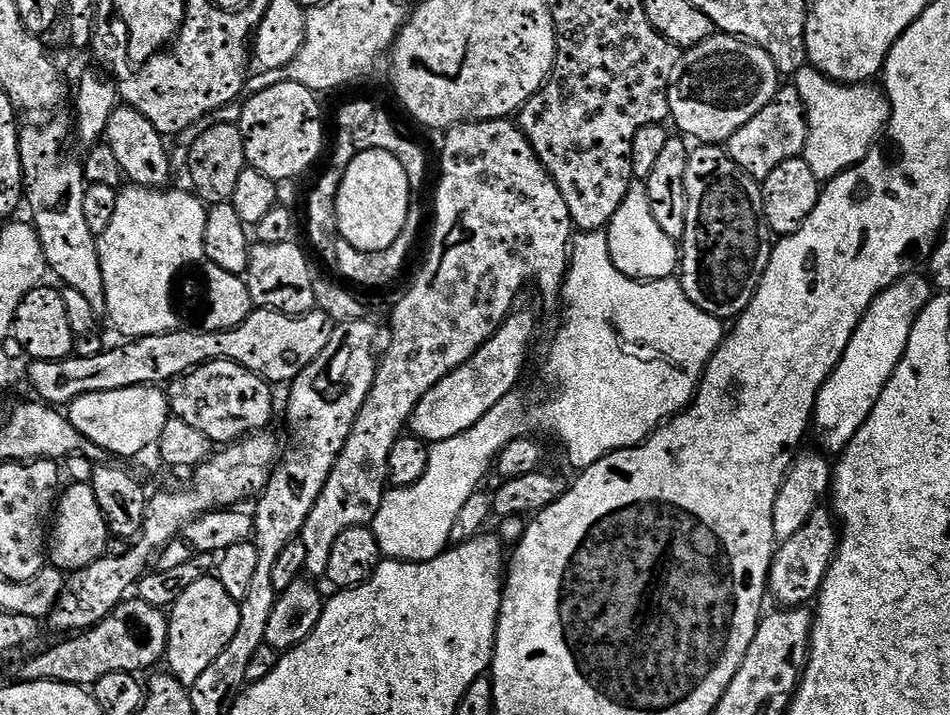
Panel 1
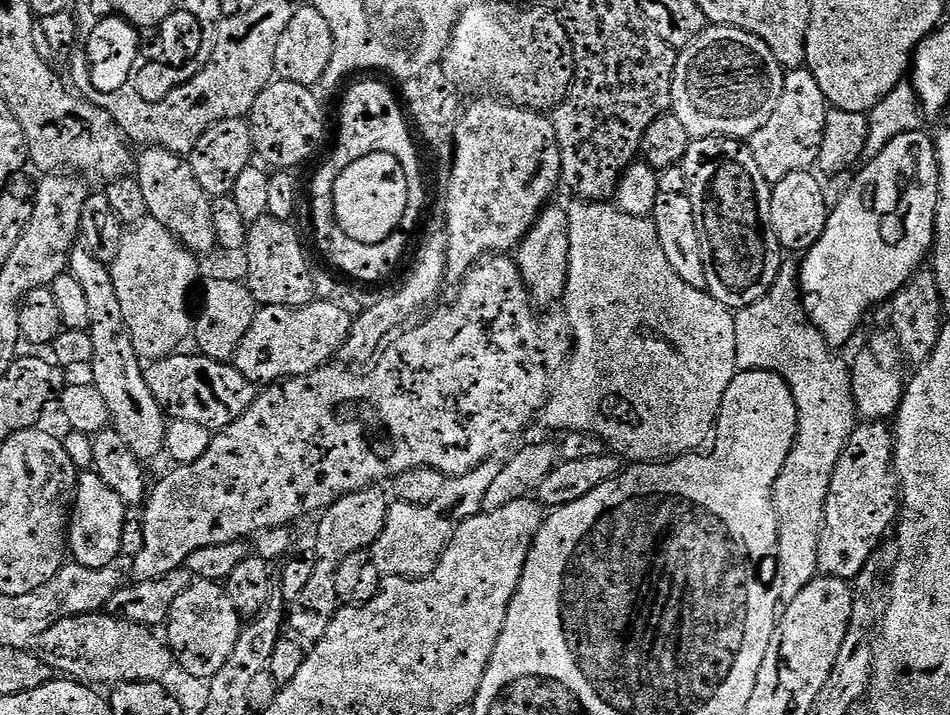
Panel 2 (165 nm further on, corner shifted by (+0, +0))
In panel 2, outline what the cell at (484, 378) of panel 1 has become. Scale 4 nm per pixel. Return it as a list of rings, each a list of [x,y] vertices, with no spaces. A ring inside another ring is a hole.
[[[552,202],[541,210],[526,238],[522,238],[520,245],[514,249],[514,261],[537,309],[548,310],[544,308],[563,301],[570,274],[570,218],[567,207],[559,208],[556,202]]]

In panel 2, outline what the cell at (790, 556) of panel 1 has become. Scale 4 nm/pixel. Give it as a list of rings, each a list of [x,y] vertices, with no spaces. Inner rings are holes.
[[[860,422],[857,423],[856,429],[850,434],[848,445],[842,450],[842,454],[838,458],[838,466],[834,466],[834,474],[830,478],[830,490],[826,498],[826,510],[824,511],[824,525],[822,526],[822,534],[818,538],[818,569],[823,575],[833,576],[834,578],[842,578],[843,580],[855,581],[856,575],[862,570],[862,566],[866,566],[866,562],[870,562],[870,558],[885,543],[884,535],[893,531],[894,525],[900,514],[900,485],[896,479],[896,469],[892,463],[892,454],[894,451],[894,432],[891,427],[887,428],[884,422]]]

